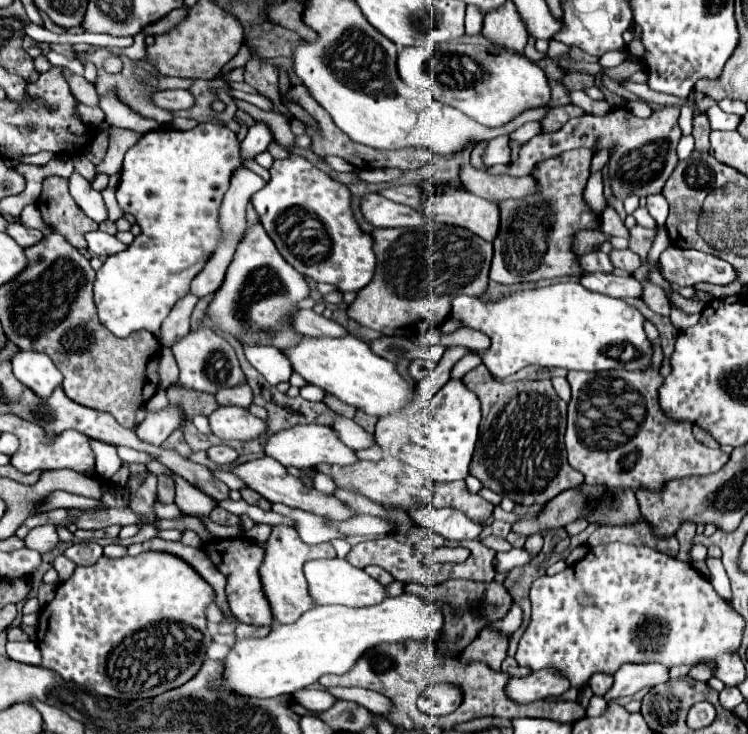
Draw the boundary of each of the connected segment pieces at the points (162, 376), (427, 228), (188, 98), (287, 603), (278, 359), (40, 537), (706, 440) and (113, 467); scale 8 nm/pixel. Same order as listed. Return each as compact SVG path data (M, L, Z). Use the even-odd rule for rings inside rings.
M163 348L161 350L161 360L159 360L159 390L165 390L173 382L177 382L177 376L179 376L177 362L175 362L171 350Z
M427 222L421 228L375 228L371 232L373 250L377 258L377 268L373 280L357 292L357 298L347 306L347 314L359 326L377 330L387 336L405 336L423 334L427 328L439 328L451 312L451 300L455 294L473 294L481 296L489 282L489 266L493 256L491 242L479 238L477 234L447 224Z
M165 90L165 92L155 92L153 102L173 112L173 110L191 108L195 104L195 98L189 90Z
M277 524L277 526L273 526L273 532L267 538L263 550L265 550L265 558L263 558L263 564L259 568L259 576L261 576L261 586L263 586L263 592L267 594L267 602L271 606L273 618L281 624L295 622L303 612L307 612L315 606L309 592L307 592L303 564L309 560L335 558L335 548L329 542L315 544L315 546L303 544L299 540L295 528L285 526L285 524Z
M243 344L245 356L251 362L251 366L265 376L265 380L273 386L279 382L289 382L289 362L283 356L281 350L275 350L275 346L251 346Z
M37 526L27 536L27 546L39 552L49 552L59 542L55 526Z
M693 425L692 431L695 438L706 446L710 448L720 448L720 444L699 426Z
M91 440L91 446L95 450L95 468L97 468L97 474L99 478L103 480L109 480L119 468L121 468L121 458L117 456L117 448L111 446L111 444L103 444L103 442L97 442L97 440Z

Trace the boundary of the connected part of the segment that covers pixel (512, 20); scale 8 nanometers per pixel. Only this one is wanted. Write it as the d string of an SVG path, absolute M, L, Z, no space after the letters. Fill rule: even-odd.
M505 2L503 6L499 6L499 10L491 10L491 14L485 14L483 36L489 38L493 44L499 44L519 54L523 52L527 30L513 2Z

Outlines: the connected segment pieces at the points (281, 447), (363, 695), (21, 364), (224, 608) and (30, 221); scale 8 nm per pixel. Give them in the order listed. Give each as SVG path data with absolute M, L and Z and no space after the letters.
M319 424L293 426L289 430L281 430L281 432L273 434L273 436L269 436L269 440L265 444L265 454L269 458L275 458L285 468L289 468L289 466L295 466L295 468L315 468L321 462L347 466L347 464L357 462L355 452L351 448L347 448L329 426L319 426Z
M335 686L335 688L327 688L327 692L333 694L335 698L357 702L357 704L365 706L371 712L385 714L385 712L391 710L391 702L383 694L371 692L371 690L365 690L365 688L357 688L357 686L355 688L341 688L341 686Z
M17 350L11 358L11 366L17 380L43 398L47 398L55 386L63 382L61 372L51 362L51 358L35 350Z
M153 538L153 540L147 540L145 544L133 544L127 550L129 550L131 556L155 550L155 552L169 552L169 554L175 554L177 558L183 558L195 572L199 572L201 578L205 578L205 582L209 582L213 586L213 590L215 590L215 604L223 612L223 618L227 622L235 620L231 610L229 610L229 606L227 606L225 578L223 578L223 574L219 574L219 570L215 570L215 566L207 558L207 554L203 554L201 548L191 548L191 546L181 544L181 542L167 542L167 540L161 540L161 538Z
M29 204L29 206L23 208L21 220L23 220L23 224L27 224L27 226L31 226L31 228L43 230L43 234L49 234L49 232L51 232L51 230L45 226L45 222L43 222L43 218L41 218L41 214L39 214L39 208L37 208L35 204Z

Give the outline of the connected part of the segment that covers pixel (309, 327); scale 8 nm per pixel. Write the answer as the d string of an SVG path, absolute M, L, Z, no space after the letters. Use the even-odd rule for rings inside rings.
M295 310L293 314L293 328L299 334L311 336L345 336L345 328L333 320L327 320L313 310Z

